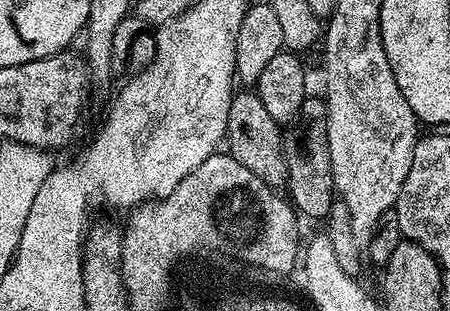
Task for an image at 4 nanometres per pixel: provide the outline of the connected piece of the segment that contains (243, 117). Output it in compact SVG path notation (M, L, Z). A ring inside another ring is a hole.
M241 88L234 93L229 105L227 116L227 128L225 129L224 141L227 143L227 153L243 168L251 168L274 188L285 186L285 156L283 153L283 130L271 115L263 100L259 100L256 89ZM229 142L229 146L228 146Z

